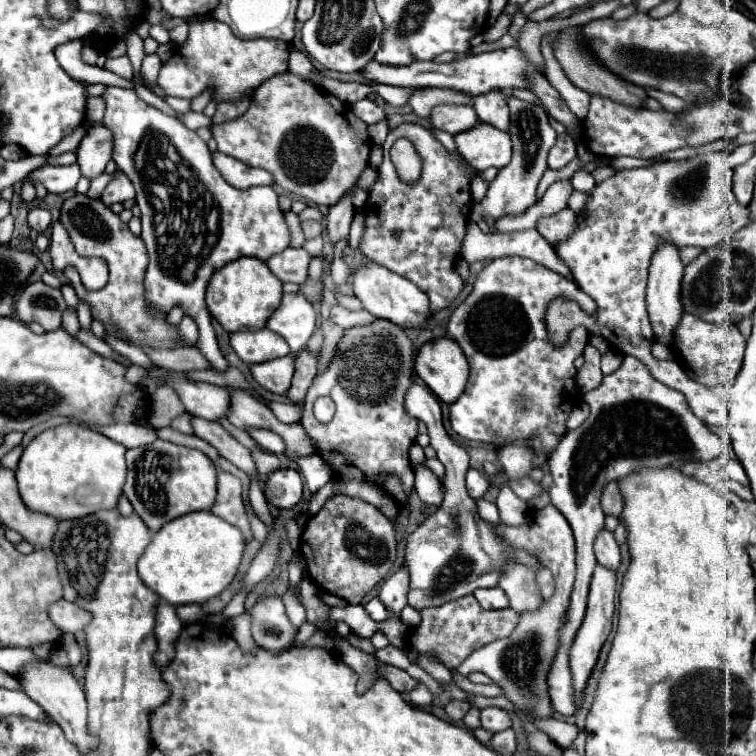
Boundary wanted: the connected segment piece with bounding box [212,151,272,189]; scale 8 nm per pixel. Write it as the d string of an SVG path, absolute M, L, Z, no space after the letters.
M220 151L212 153L212 163L220 175L234 187L254 187L254 185L272 185L272 175L260 167L250 167L234 157L228 157Z

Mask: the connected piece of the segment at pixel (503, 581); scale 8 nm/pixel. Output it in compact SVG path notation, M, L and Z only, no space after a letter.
M508 561L500 575L498 587L508 595L512 609L518 613L534 609L544 601L542 595L536 595L534 571L522 563Z

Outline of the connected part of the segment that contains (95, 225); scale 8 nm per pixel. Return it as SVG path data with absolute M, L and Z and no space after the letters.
M74 195L64 201L60 209L60 219L66 223L66 229L70 233L72 243L76 245L78 255L82 257L100 257L110 267L110 279L106 287L98 291L88 291L76 267L66 267L64 277L66 281L76 289L76 295L90 303L92 315L102 319L104 327L114 333L116 337L124 339L116 333L114 327L120 327L132 343L138 345L150 345L156 349L172 349L172 341L176 339L176 327L168 325L164 315L156 319L156 315L148 315L148 305L144 303L144 267L148 265L148 253L140 237L134 237L126 223L120 221L116 213L110 211L108 205L104 205L100 199L88 199L86 195Z

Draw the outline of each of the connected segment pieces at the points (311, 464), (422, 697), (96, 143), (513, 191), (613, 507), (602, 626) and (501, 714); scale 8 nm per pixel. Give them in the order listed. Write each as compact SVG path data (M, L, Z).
M318 455L296 457L292 461L300 469L300 475L304 477L310 493L318 493L332 479L332 469Z
M418 683L412 691L410 691L410 701L418 707L422 705L430 705L432 703L432 693L428 691L428 687L424 683Z
M102 123L94 125L82 139L76 155L78 155L78 165L84 177L94 179L104 173L104 167L112 159L114 151L114 135L108 127Z
M508 97L508 105L510 105L510 117L512 117L508 133L512 137L514 155L512 155L512 161L504 169L500 169L498 177L490 183L486 197L482 201L474 203L472 215L470 215L470 221L474 221L474 223L478 223L480 219L496 221L506 215L522 215L526 209L530 209L538 201L536 187L538 187L544 171L548 169L548 165L546 165L548 151L556 143L556 131L550 127L548 113L542 107L530 105L516 97Z
M614 481L608 483L608 485L604 487L604 493L602 493L600 505L602 505L604 515L614 515L614 517L620 515L624 501L622 501L622 495L620 495L620 491L618 491L618 487L616 487Z
M596 567L592 583L590 583L590 595L588 595L588 607L584 613L584 621L572 641L570 647L570 671L572 671L572 685L574 685L574 697L576 697L576 709L582 705L582 693L586 689L586 683L596 667L600 649L604 641L608 639L612 631L612 615L614 615L614 589L616 589L616 571L608 571L606 567Z
M486 707L482 709L480 713L480 723L482 723L482 729L490 731L490 733L498 733L498 731L504 731L512 725L510 721L510 715L498 707Z

